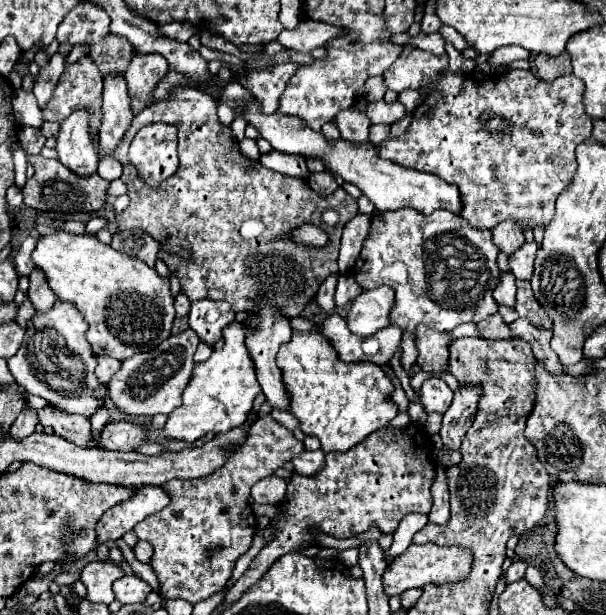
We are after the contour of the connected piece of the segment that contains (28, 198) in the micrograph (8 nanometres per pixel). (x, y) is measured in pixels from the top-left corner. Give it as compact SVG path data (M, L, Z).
M34 156L32 164L36 168L34 176L26 180L22 194L24 194L24 204L42 212L58 212L62 216L66 214L76 214L76 212L98 212L104 208L108 200L108 182L100 178L98 174L92 176L78 176L70 172L60 160L50 160L44 156Z

